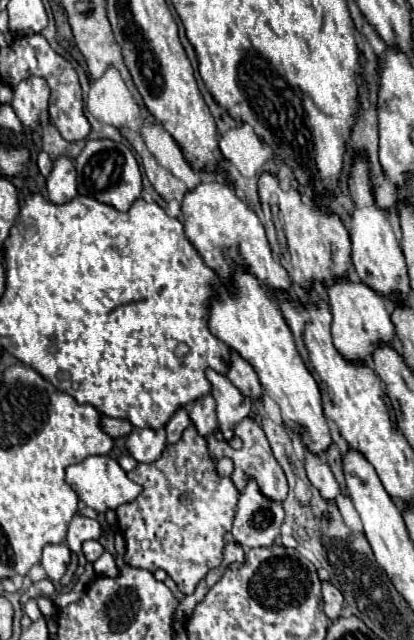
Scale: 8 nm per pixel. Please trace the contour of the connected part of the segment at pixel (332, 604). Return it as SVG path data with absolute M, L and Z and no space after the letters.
M322 582L322 600L324 600L324 612L330 620L336 620L344 606L344 596L338 588L334 588L330 582Z

